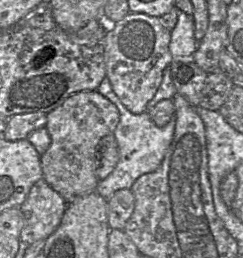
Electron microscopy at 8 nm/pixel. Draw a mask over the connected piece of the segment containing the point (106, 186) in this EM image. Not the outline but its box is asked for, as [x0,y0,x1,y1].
[96,76,176,199]

